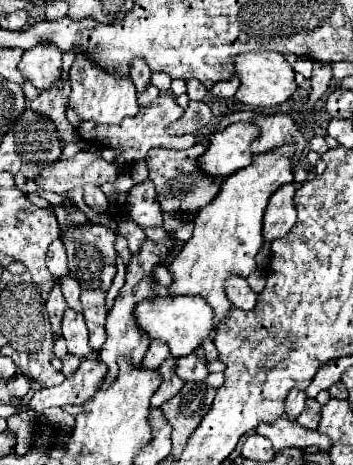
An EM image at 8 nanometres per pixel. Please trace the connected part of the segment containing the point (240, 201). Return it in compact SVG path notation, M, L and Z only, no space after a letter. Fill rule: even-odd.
M282 146L252 158L252 164L228 176L220 188L220 194L194 216L194 234L180 248L176 258L168 264L172 272L170 294L176 296L200 296L214 308L214 326L218 326L234 308L224 292L224 284L230 276L246 278L256 270L256 252L262 248L262 216L268 198L292 178L292 146Z

